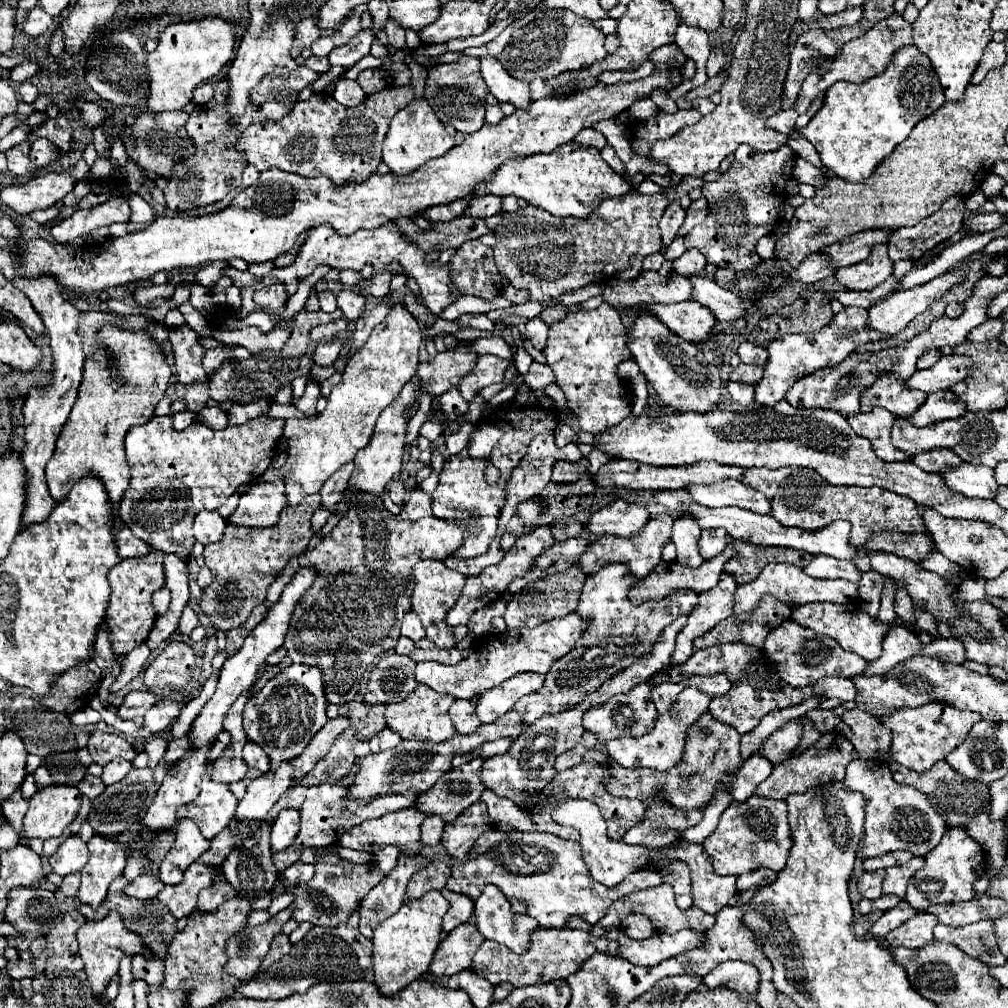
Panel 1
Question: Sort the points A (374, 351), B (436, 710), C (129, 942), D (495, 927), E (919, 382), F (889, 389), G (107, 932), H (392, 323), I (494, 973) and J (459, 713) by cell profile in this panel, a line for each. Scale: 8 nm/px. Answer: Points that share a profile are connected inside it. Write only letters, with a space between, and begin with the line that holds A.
A H
B
C G
D
E
F
I
J

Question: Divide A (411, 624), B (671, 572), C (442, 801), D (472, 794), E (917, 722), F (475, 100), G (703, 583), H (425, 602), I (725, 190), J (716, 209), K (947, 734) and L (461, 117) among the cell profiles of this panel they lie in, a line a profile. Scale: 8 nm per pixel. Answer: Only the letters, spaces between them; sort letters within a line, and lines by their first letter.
A
B G
C D
E K
F L
H
I J

